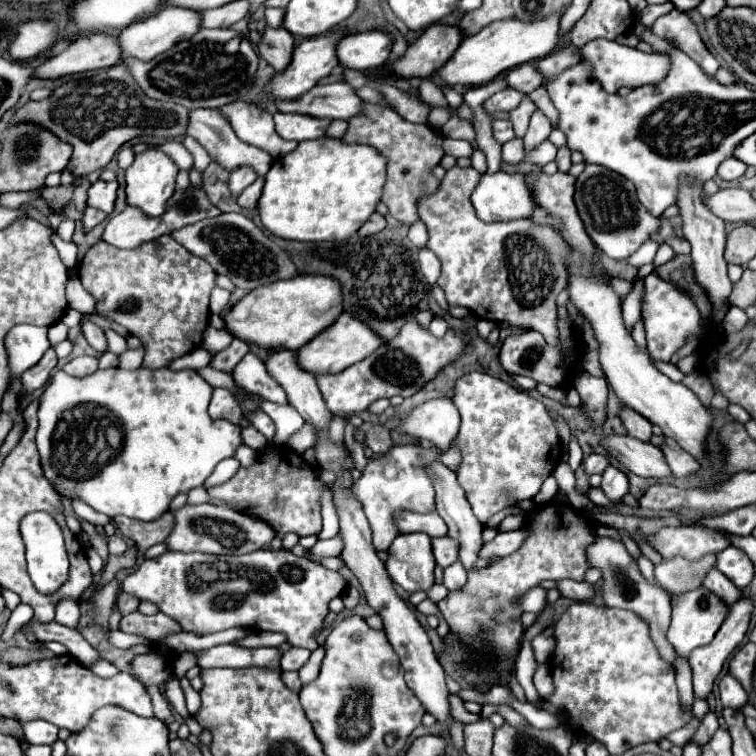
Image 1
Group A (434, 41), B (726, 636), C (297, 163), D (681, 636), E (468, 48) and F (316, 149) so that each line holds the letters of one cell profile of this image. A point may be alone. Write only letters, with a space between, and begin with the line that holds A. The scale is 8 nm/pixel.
A
B
C F
D
E

